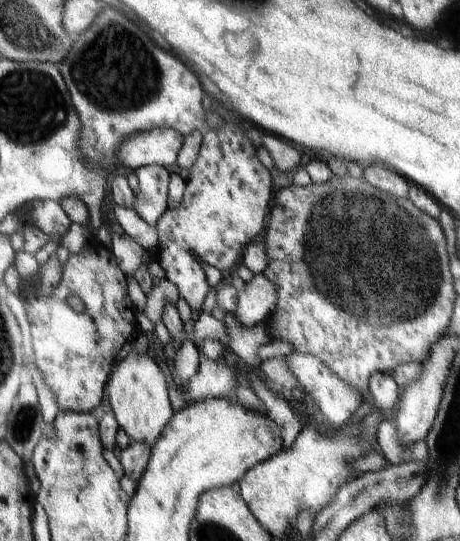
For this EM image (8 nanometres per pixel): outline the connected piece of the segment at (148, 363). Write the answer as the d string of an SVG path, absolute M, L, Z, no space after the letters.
M152 351L143 355L131 352L123 361L114 364L112 371L106 395L119 428L127 433L131 441L152 447L175 413L168 397L167 381L157 359Z

